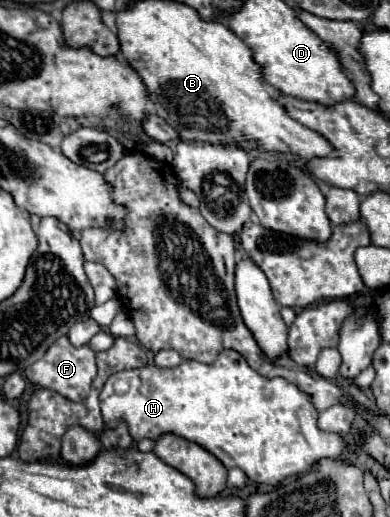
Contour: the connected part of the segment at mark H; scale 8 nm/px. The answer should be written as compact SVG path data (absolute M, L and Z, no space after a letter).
M223 350L211 366L185 360L175 368L161 368L153 364L111 374L99 394L99 400L107 428L115 428L119 418L123 418L135 442L143 438L155 440L161 434L171 432L199 444L219 462L223 462L225 468L239 466L247 478L257 484L277 484L287 476L311 470L319 458L339 458L347 448L347 442L343 442L339 434L321 432L317 428L317 410L313 408L307 394L299 392L297 386L283 378L267 380L259 376L235 350Z

